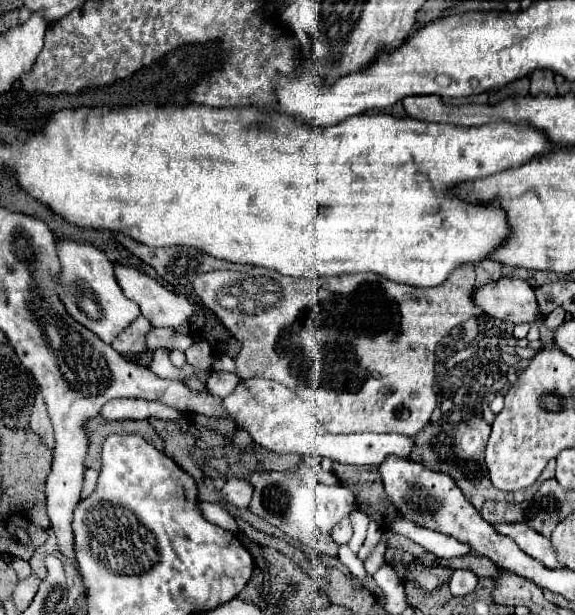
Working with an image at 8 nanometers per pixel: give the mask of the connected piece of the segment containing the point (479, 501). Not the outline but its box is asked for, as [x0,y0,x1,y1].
[411,418,511,510]

